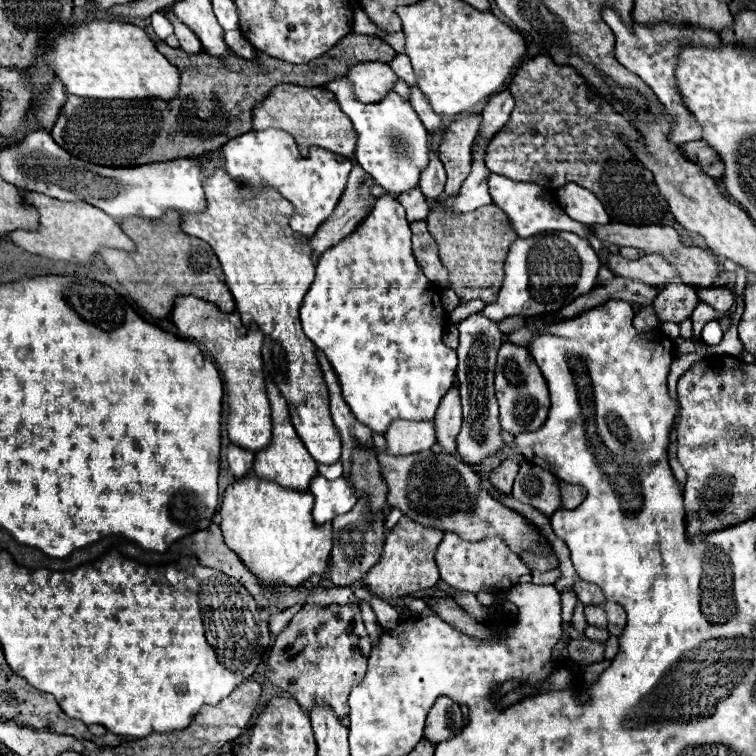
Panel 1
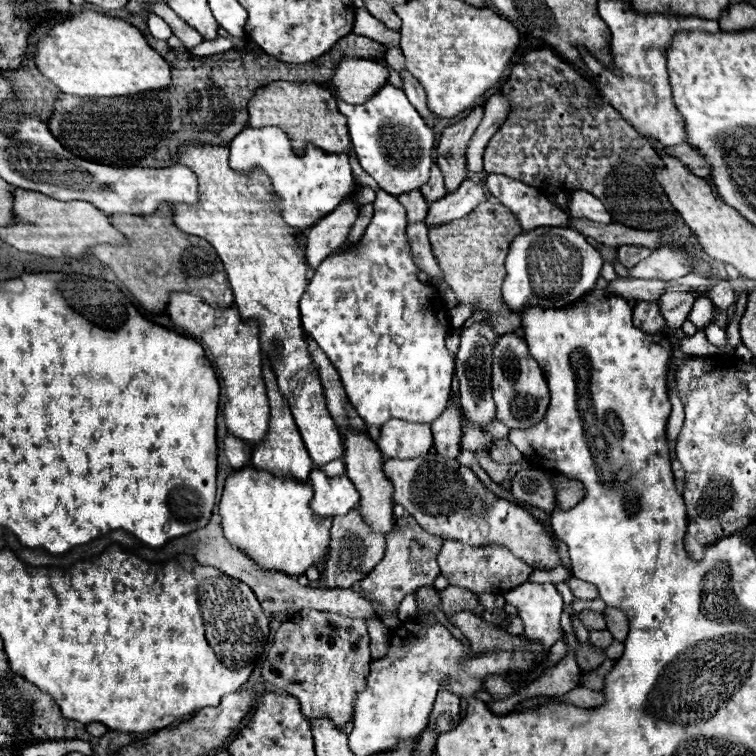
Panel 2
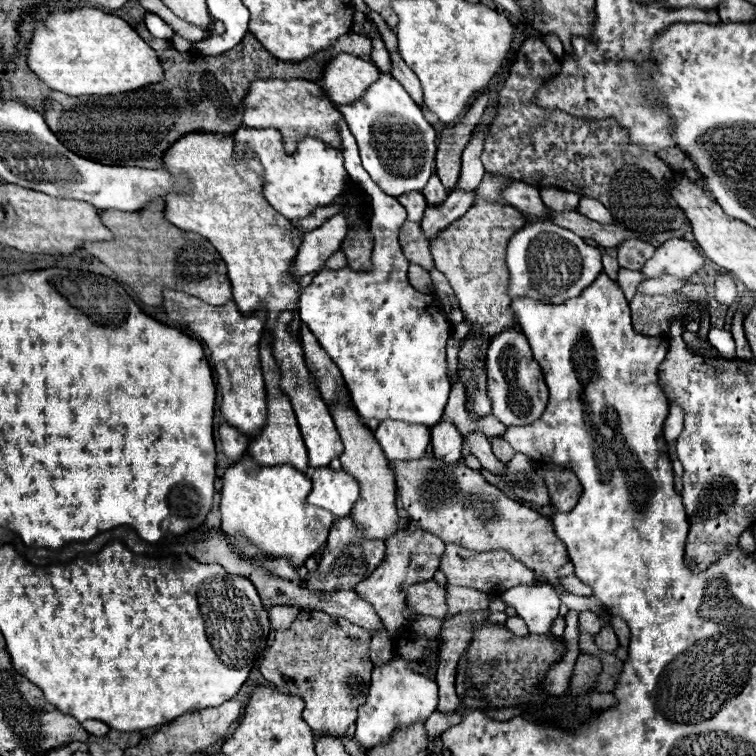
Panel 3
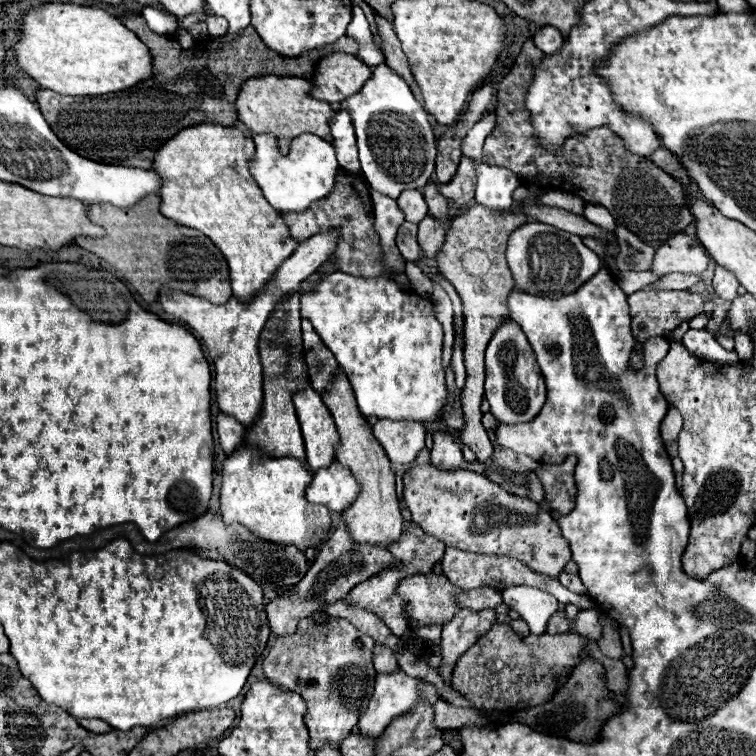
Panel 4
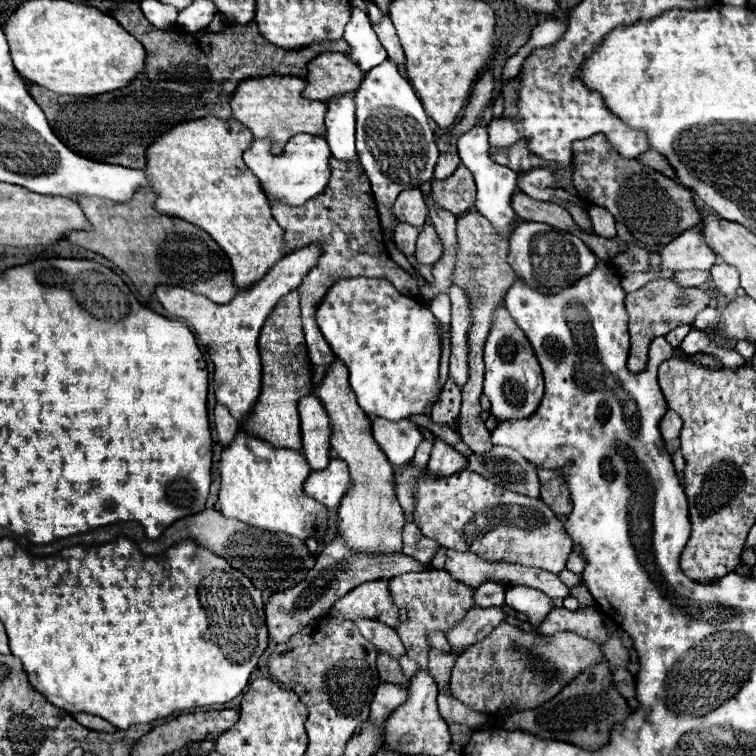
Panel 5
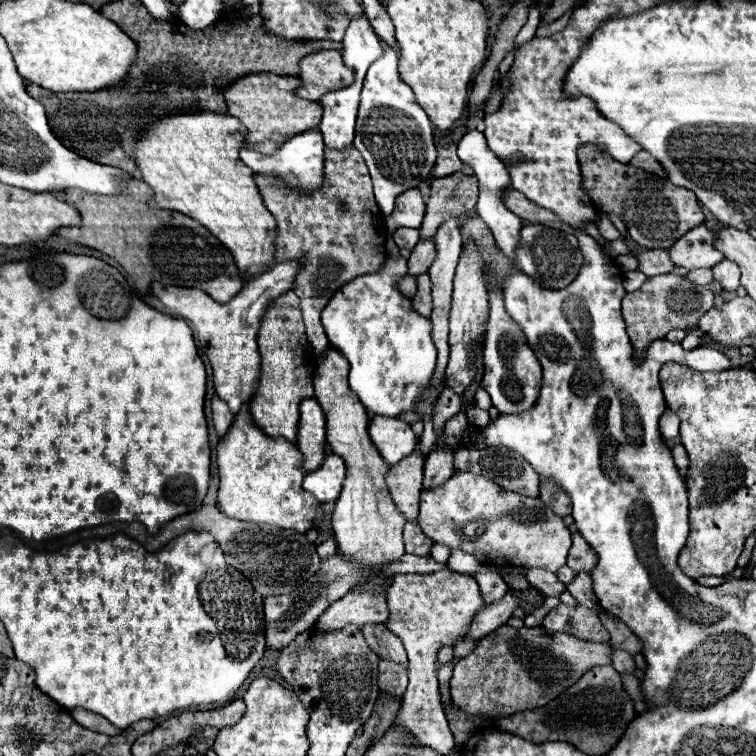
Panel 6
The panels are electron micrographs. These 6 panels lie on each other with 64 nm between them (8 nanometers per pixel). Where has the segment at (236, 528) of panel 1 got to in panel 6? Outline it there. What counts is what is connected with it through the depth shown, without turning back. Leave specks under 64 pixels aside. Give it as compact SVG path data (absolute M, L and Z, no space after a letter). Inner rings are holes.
M248 406L240 410L234 418L234 426L228 436L218 442L218 508L228 518L236 518L242 522L270 524L286 530L294 530L298 534L306 534L316 518L322 522L324 512L320 502L312 498L312 494L304 492L302 480L306 472L302 470L304 456L296 446L284 442L284 438L268 438L262 434L248 412Z

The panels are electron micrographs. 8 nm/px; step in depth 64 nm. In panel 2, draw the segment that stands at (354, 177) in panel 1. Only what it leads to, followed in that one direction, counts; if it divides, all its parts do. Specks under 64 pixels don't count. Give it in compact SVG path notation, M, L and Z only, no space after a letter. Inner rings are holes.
M346 196L338 208L334 212L330 212L328 216L324 216L316 226L312 226L306 232L306 260L310 264L310 268L320 266L320 262L330 256L334 250L338 250L346 238L350 228L354 226L356 218L358 218L358 204L354 200L354 196Z

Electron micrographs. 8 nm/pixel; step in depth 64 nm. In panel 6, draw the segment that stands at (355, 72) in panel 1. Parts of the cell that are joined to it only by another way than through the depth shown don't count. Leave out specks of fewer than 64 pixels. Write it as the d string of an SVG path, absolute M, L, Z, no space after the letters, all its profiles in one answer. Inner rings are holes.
M336 50L310 54L300 62L300 70L302 86L298 88L298 96L306 100L320 100L324 94L342 90L354 82L354 70L344 64L342 54Z

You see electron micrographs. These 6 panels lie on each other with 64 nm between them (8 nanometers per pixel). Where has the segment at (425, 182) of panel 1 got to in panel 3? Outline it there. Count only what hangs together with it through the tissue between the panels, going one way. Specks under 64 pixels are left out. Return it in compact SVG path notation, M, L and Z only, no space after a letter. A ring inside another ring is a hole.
M432 174L432 178L428 180L426 188L422 190L422 194L424 194L426 202L428 202L430 206L434 206L434 204L440 204L440 202L444 202L444 198L448 196L448 190L442 186L440 178L438 178L436 174Z

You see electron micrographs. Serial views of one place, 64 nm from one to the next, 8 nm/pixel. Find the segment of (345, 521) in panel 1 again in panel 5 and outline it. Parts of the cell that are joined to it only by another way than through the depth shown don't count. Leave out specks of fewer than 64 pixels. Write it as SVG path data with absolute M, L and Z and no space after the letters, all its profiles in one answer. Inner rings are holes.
M334 536L330 544L322 548L322 552L316 558L314 568L308 572L306 580L296 584L294 588L288 588L284 592L276 592L270 596L266 602L266 624L270 632L272 642L284 642L292 634L298 634L302 626L312 622L318 616L324 616L336 600L346 596L352 588L360 586L362 582L378 580L378 578L392 578L400 576L404 572L420 572L428 570L422 564L418 564L412 558L398 556L398 554L366 554L366 552L356 552L346 546L342 536Z

